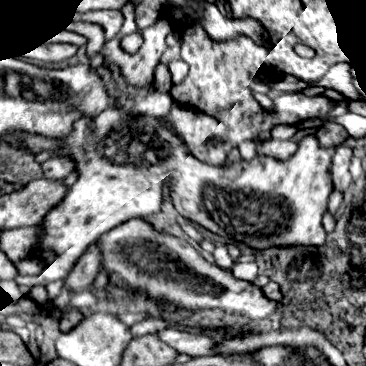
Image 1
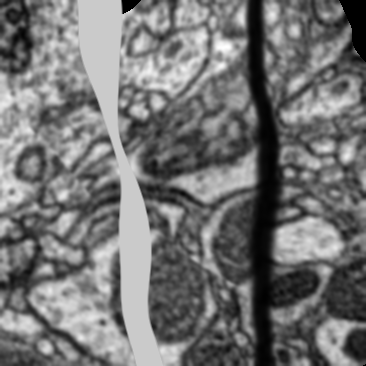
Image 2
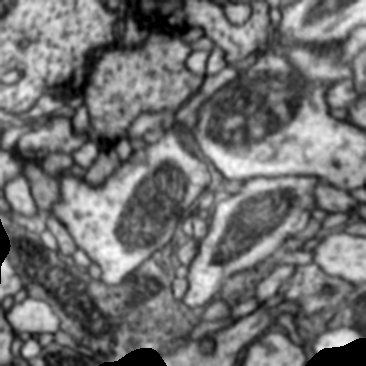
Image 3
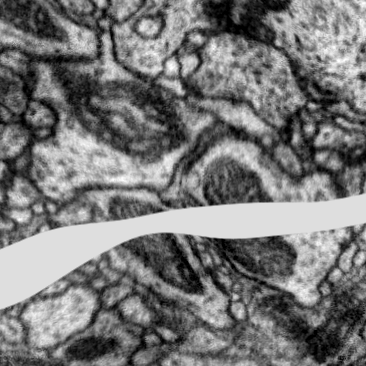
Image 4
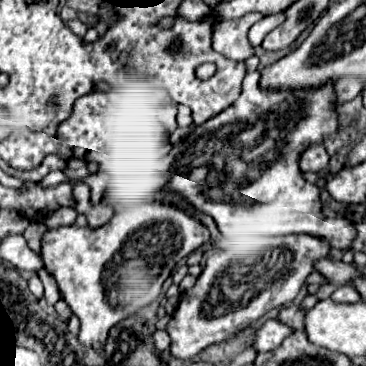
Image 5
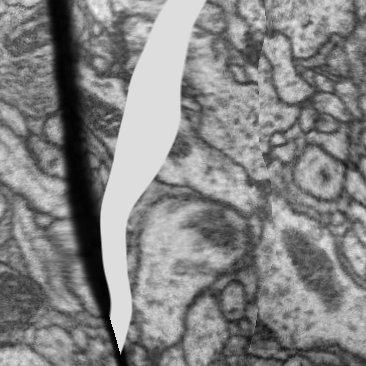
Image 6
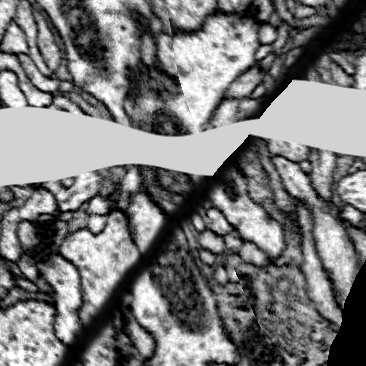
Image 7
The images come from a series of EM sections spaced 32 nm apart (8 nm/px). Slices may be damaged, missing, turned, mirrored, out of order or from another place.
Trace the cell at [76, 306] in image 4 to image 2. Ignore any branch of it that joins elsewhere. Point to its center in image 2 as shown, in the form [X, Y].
[313, 239]

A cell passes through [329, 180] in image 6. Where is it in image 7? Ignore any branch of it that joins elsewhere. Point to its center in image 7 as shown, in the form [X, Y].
[85, 186]

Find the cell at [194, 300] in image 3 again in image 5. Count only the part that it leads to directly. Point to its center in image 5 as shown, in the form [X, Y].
[240, 285]

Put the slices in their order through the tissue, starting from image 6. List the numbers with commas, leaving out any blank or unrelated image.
6, 7, 1, 3, 4, 5, 2

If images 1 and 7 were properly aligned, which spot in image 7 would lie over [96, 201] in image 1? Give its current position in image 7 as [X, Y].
[209, 63]

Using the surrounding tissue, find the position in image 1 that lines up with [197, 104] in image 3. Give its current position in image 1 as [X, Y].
[182, 115]

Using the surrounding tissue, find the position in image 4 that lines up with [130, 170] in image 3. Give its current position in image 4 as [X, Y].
[261, 163]

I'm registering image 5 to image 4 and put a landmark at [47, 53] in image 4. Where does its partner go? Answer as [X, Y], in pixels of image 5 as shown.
[308, 90]

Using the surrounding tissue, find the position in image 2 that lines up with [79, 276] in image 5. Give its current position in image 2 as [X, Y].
[95, 324]

